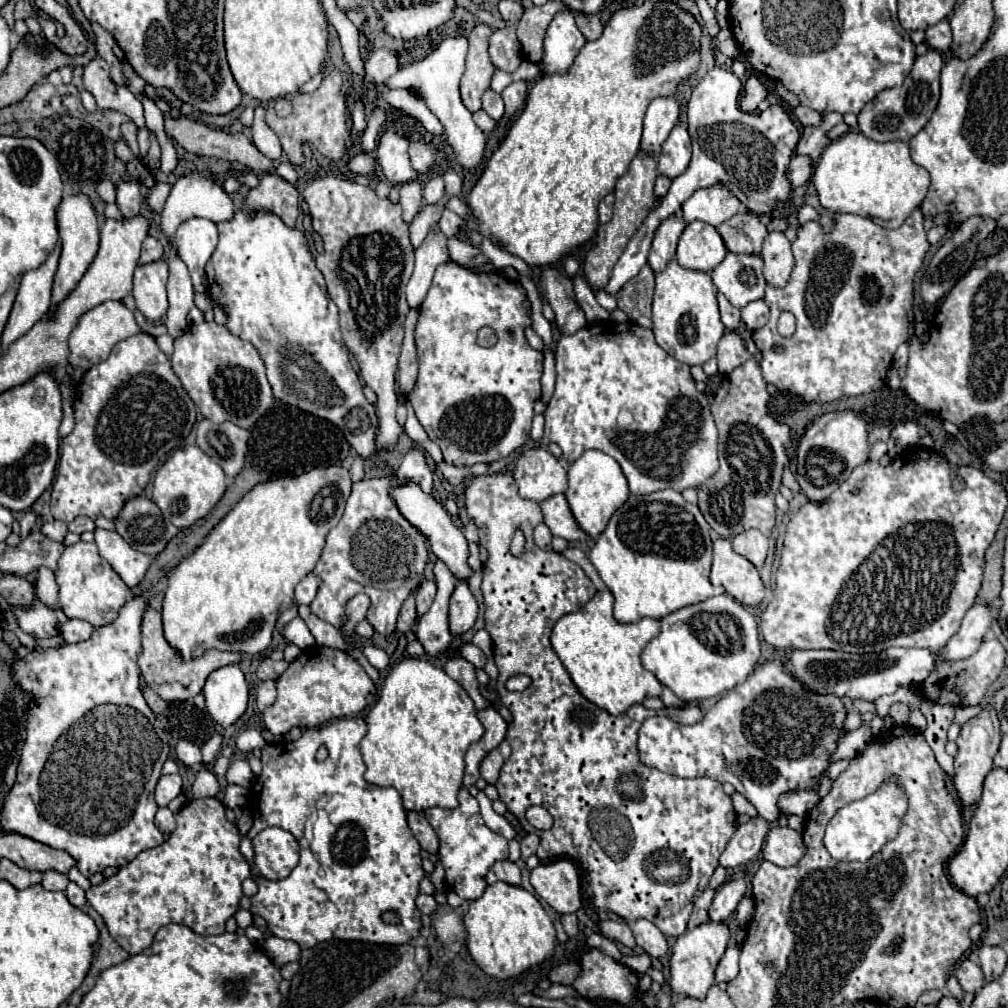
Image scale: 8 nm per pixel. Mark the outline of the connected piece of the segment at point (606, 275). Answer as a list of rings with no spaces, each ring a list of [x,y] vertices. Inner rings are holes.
[[[638,151],[636,157],[632,159],[628,171],[616,181],[616,189],[614,189],[614,215],[608,223],[598,225],[598,233],[596,233],[596,245],[594,249],[588,251],[586,261],[584,261],[584,273],[586,279],[590,283],[590,287],[594,291],[604,289],[606,281],[610,279],[612,267],[618,261],[618,257],[622,255],[624,247],[628,245],[630,237],[634,235],[634,231],[638,229],[638,225],[642,225],[642,221],[646,219],[646,215],[654,209],[656,205],[656,195],[654,195],[654,181],[658,177],[656,173],[656,157],[646,153],[646,151]]]

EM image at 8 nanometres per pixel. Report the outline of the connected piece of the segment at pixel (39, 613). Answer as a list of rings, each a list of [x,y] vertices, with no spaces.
[[[34,597],[32,605],[28,609],[10,605],[10,611],[16,617],[20,629],[24,633],[32,635],[34,639],[60,635],[60,625],[68,621],[68,617],[60,609],[54,609],[46,603],[42,603],[38,597]]]

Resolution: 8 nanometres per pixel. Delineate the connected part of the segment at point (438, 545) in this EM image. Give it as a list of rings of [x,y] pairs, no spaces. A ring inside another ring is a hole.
[[[402,481],[402,483],[396,483],[392,489],[390,489],[390,497],[392,501],[396,503],[398,511],[404,515],[404,519],[410,521],[412,527],[416,527],[430,543],[430,549],[432,553],[442,559],[448,569],[458,577],[458,579],[468,579],[472,575],[472,569],[468,567],[466,559],[468,559],[468,543],[462,535],[462,531],[454,525],[452,517],[446,513],[446,509],[430,495],[430,493],[424,493],[420,489],[418,483],[414,481]]]

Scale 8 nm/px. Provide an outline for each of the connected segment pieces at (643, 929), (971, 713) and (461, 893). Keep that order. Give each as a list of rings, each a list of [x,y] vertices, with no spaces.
[[[638,919],[638,921],[634,921],[630,927],[632,927],[632,933],[634,933],[636,945],[642,947],[650,957],[662,957],[662,955],[668,951],[666,937],[664,937],[662,931],[660,931],[656,925],[652,925],[650,921]]]
[[[962,707],[962,709],[958,709],[954,723],[956,723],[956,725],[964,725],[968,719],[976,717],[976,715],[980,713],[980,709],[982,709],[982,707]]]
[[[464,787],[458,793],[456,809],[434,807],[434,809],[424,811],[424,817],[440,839],[438,855],[440,855],[440,863],[446,869],[448,889],[454,891],[462,899],[478,899],[488,887],[488,883],[484,879],[486,879],[490,865],[494,865],[496,861],[504,861],[508,857],[508,841],[502,835],[498,835],[486,827],[484,819],[480,815],[478,801]]]

